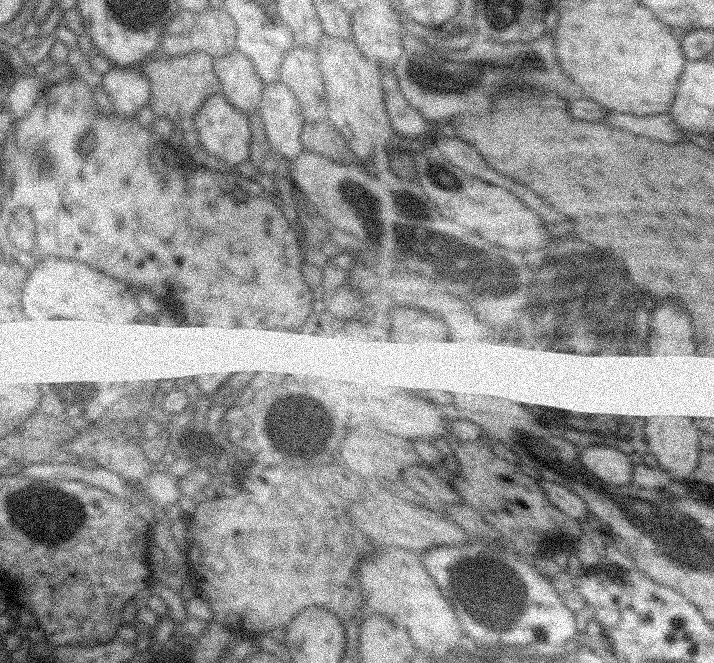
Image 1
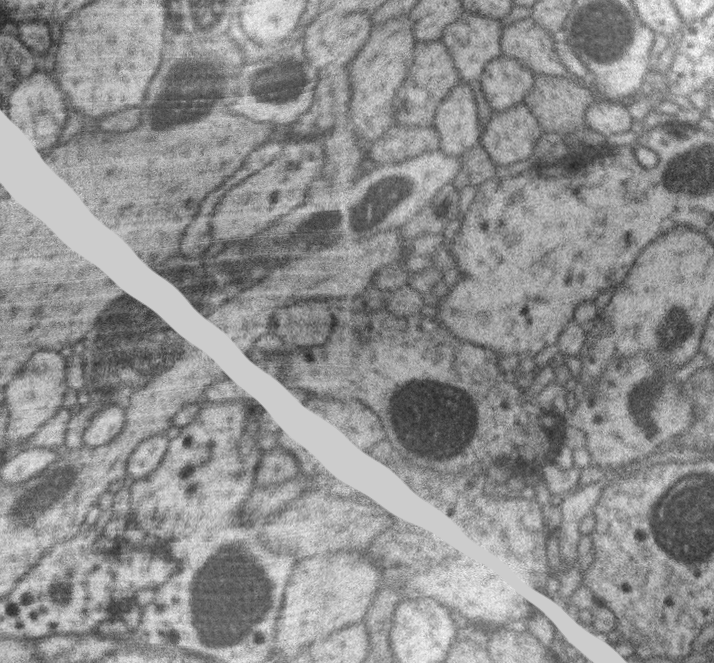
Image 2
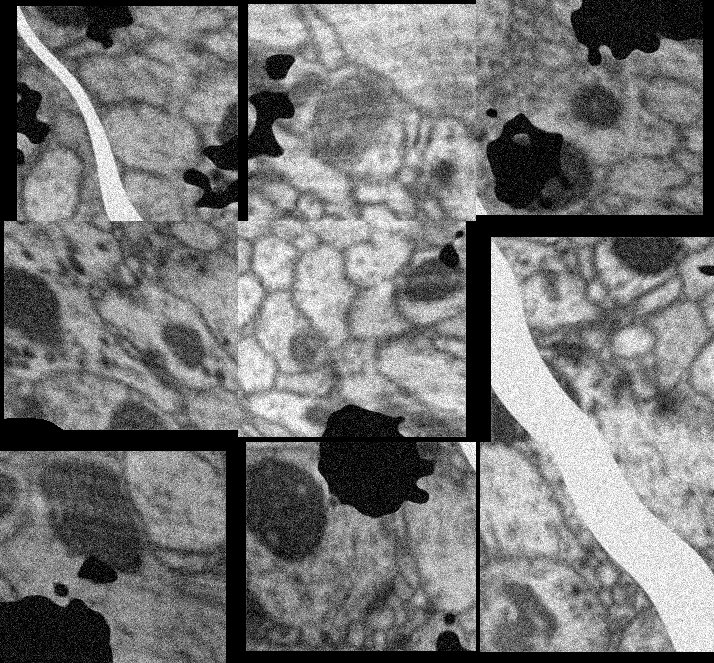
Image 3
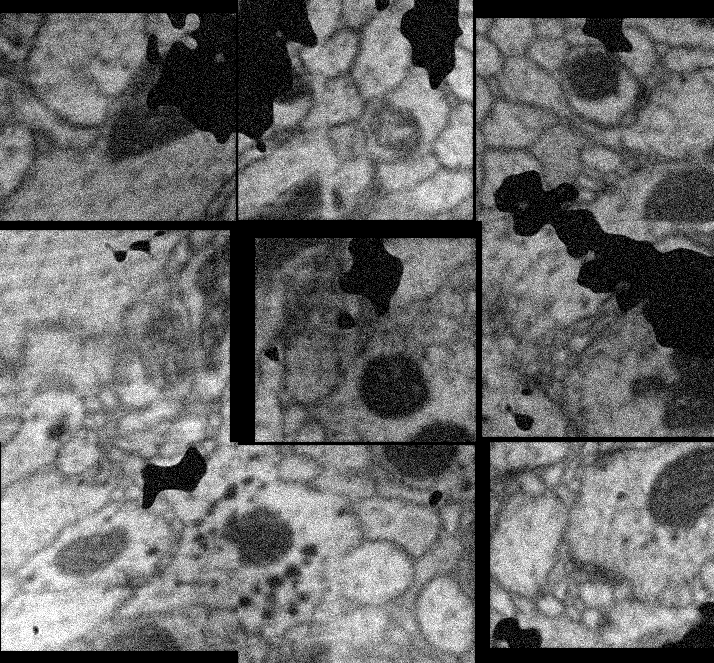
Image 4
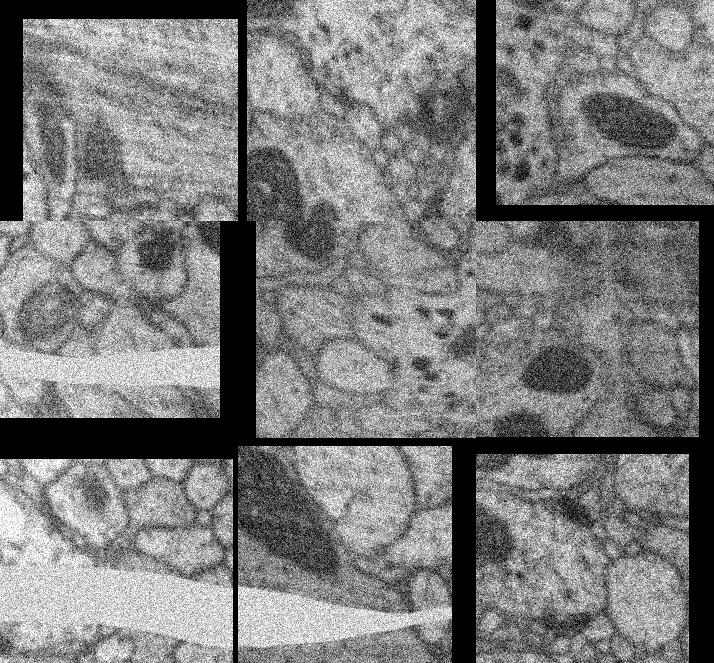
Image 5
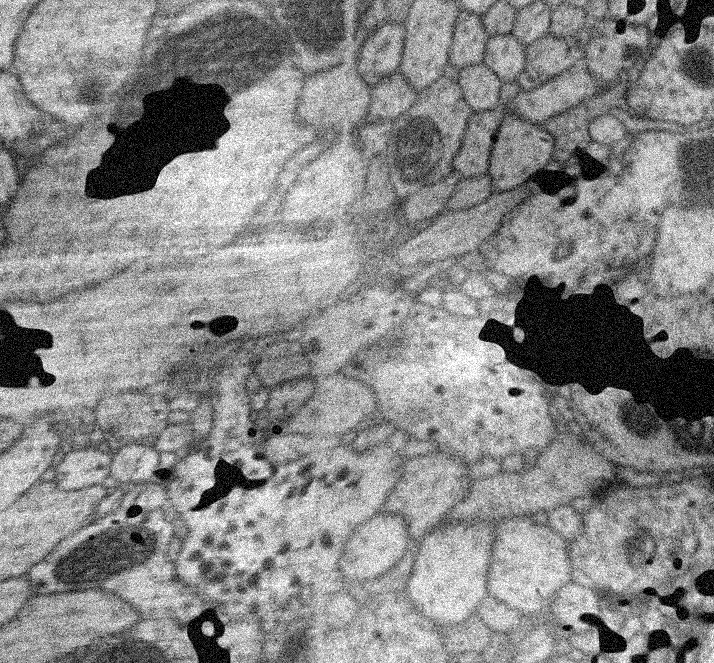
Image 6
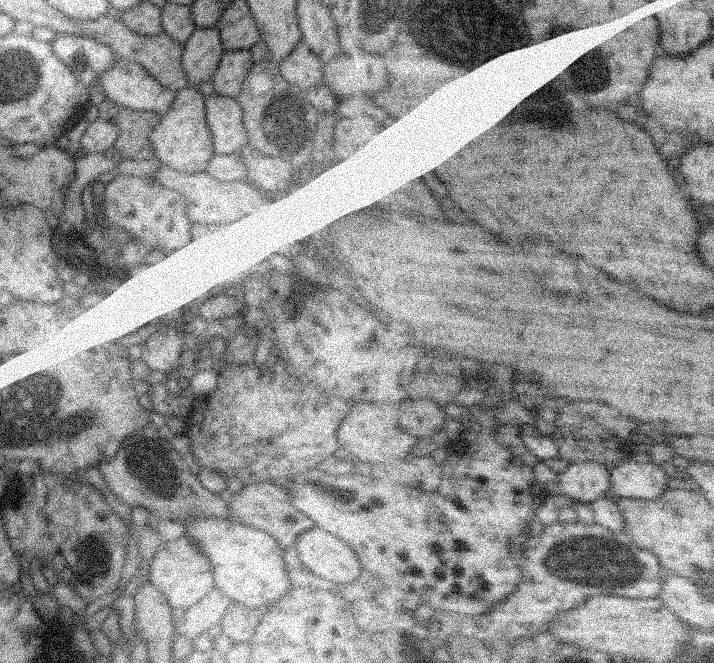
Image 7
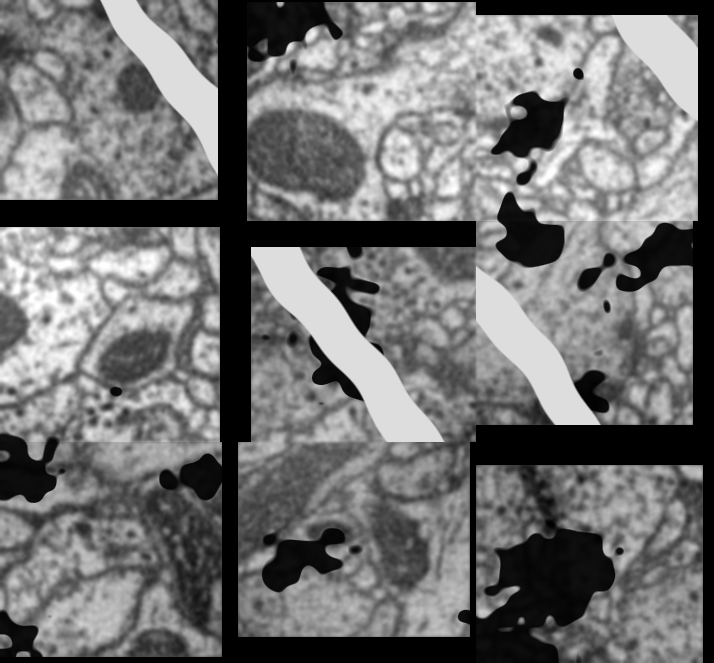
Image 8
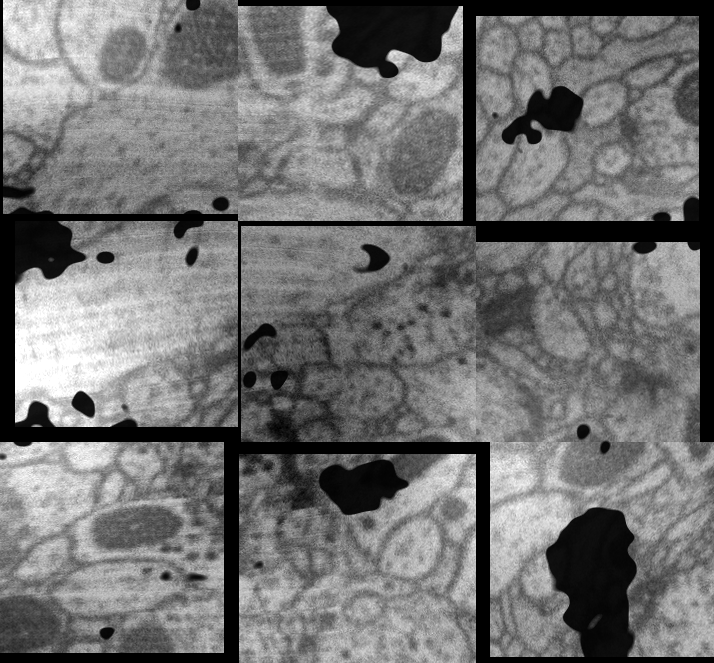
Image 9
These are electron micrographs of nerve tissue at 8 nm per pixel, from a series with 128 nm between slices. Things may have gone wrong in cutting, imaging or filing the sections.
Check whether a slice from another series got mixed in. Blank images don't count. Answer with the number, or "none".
8

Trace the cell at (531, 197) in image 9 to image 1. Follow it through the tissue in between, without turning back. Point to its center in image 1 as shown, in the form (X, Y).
(223, 129)

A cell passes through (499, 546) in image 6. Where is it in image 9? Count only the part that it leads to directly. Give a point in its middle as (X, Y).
(542, 577)

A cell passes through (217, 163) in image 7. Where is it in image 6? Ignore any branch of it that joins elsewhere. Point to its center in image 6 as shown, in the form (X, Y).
(469, 193)

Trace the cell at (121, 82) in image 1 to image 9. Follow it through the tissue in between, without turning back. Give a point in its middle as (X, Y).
(610, 159)

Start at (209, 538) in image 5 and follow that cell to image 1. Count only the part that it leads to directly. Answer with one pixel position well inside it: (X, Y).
(239, 78)

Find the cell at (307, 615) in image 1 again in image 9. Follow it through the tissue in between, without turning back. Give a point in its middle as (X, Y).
(505, 537)

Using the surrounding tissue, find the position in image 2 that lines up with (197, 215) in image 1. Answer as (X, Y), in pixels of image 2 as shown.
(544, 213)

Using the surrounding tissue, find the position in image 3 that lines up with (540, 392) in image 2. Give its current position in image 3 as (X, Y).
(640, 624)

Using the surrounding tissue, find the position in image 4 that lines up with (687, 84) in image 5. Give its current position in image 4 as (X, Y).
(61, 507)

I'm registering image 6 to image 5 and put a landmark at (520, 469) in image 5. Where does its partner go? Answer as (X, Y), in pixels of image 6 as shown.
(654, 449)

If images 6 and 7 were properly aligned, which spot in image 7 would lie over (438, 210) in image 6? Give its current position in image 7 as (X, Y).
(268, 179)

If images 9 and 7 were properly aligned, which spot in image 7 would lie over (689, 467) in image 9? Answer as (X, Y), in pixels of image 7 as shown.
(58, 471)

